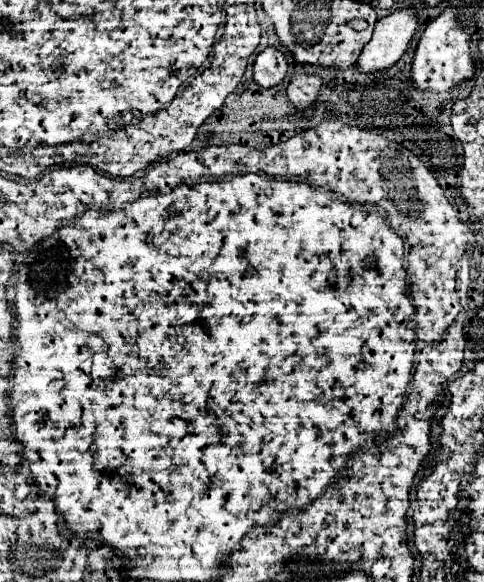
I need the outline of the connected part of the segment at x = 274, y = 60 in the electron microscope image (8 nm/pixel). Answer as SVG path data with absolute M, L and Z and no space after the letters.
M268 46L256 56L254 80L264 88L272 88L284 80L286 70L288 70L286 56L278 52L274 46Z

